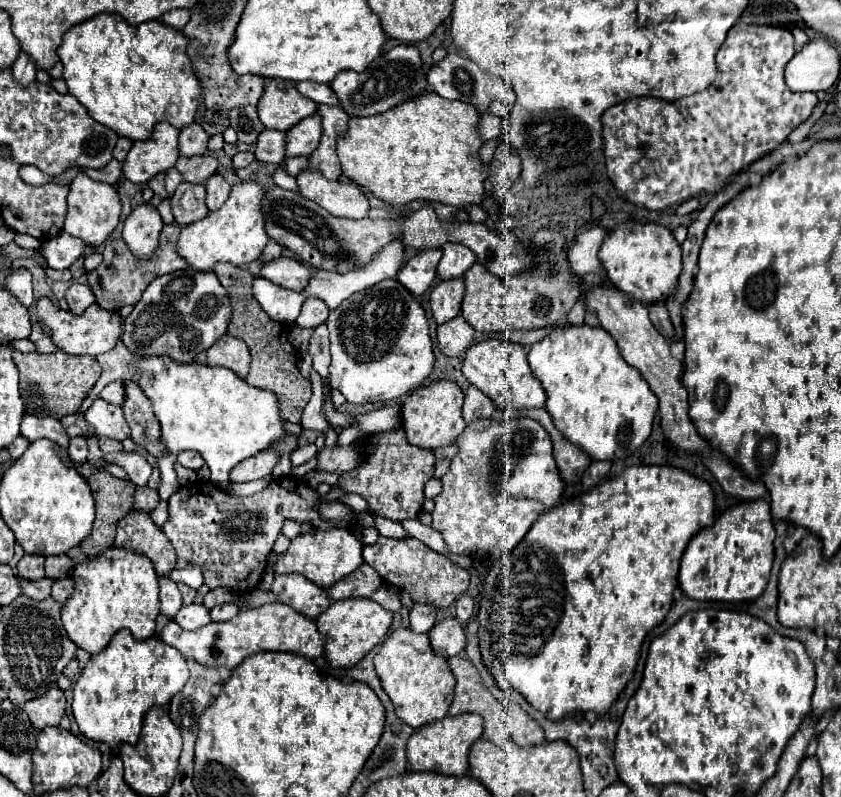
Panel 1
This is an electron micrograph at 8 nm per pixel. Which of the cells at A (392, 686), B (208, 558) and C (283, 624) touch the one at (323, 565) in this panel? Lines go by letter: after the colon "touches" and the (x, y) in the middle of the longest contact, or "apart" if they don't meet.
A: apart
B: touches (332, 528)
C: apart

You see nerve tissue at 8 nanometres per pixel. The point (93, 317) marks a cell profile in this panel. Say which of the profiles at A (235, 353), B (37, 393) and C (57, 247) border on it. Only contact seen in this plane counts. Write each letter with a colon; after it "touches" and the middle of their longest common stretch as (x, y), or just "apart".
A: apart
B: touches (76, 354)
C: apart

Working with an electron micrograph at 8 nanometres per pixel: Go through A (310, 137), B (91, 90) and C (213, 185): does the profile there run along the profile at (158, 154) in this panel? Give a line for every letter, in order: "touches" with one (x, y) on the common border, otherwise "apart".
A: apart
B: touches (153, 128)
C: apart

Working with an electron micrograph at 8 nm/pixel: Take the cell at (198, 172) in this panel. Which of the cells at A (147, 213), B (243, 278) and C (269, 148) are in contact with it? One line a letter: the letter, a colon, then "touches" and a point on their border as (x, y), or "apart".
A: apart
B: apart
C: apart

